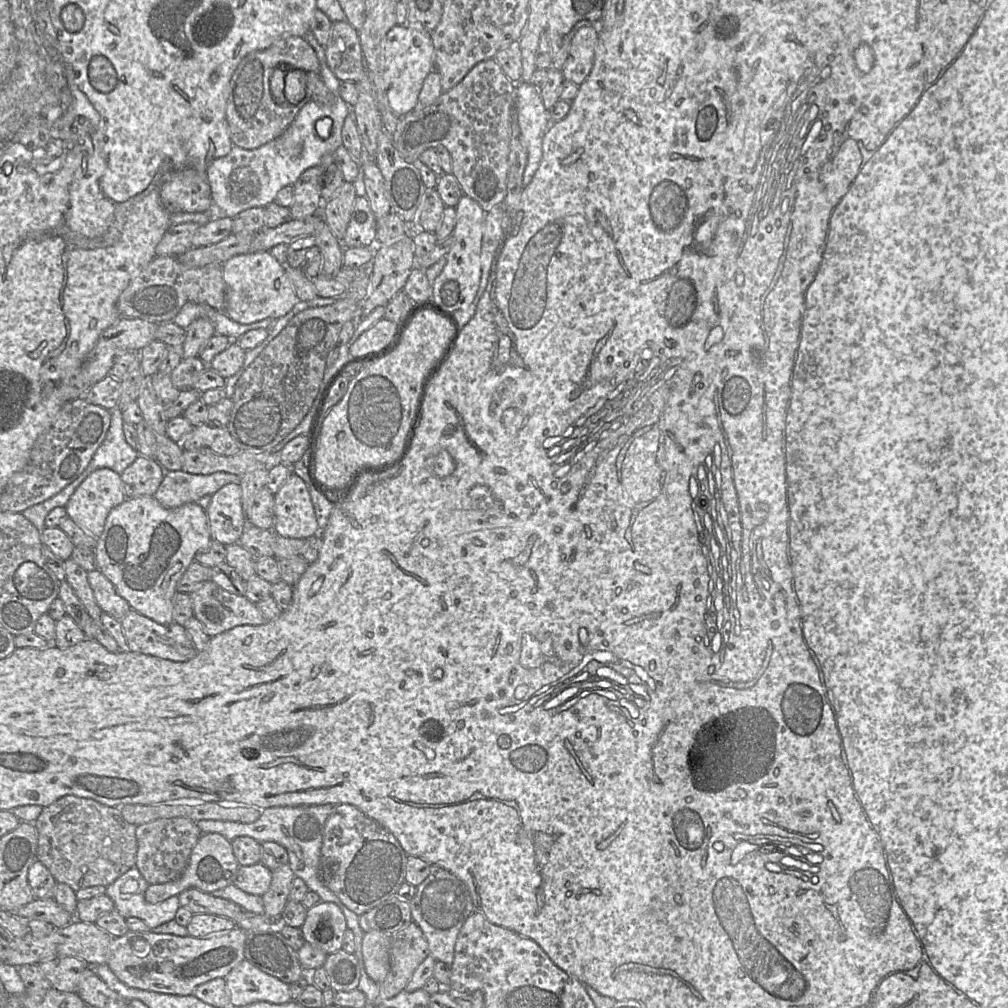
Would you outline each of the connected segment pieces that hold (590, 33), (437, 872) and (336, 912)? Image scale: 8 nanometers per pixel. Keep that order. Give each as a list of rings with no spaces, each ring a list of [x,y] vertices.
[[[597,25],[582,26],[573,36],[562,68],[565,80],[580,85],[590,74],[599,38]]]
[[[431,865],[429,875],[416,886],[415,896],[409,903],[412,921],[421,928],[427,940],[430,955],[437,961],[451,966],[459,931],[465,920],[475,912],[467,885],[448,870]]]
[[[320,902],[307,909],[306,919],[300,929],[307,943],[329,955],[341,950],[348,927],[344,914],[334,903]]]

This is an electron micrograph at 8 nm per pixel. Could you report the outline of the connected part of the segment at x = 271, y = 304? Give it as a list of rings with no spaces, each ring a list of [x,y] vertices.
[[[268,251],[235,255],[222,264],[226,285],[225,313],[240,324],[251,324],[266,318],[279,318],[301,301],[296,296],[286,268]]]

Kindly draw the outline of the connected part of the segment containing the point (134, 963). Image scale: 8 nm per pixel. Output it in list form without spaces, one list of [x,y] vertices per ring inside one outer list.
[[[239,927],[205,937],[176,936],[154,932],[132,932],[115,937],[110,945],[107,964],[124,984],[141,990],[178,996],[192,995],[194,989],[212,979],[224,978],[244,960],[246,932]]]

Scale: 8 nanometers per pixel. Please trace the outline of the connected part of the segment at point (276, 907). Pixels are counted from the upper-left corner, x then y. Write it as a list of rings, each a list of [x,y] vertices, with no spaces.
[[[289,865],[281,866],[272,871],[272,880],[268,891],[261,896],[264,914],[279,918],[289,900],[292,881],[296,877]]]

